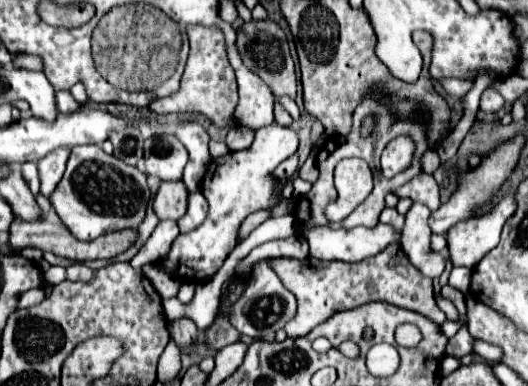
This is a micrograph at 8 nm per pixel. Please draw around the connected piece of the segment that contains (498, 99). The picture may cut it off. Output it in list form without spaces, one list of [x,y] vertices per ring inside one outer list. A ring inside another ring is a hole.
[[[492,83],[486,87],[486,91],[482,93],[482,101],[480,101],[480,109],[486,113],[498,113],[504,107],[504,99],[500,95],[500,91],[496,91],[492,87]]]

